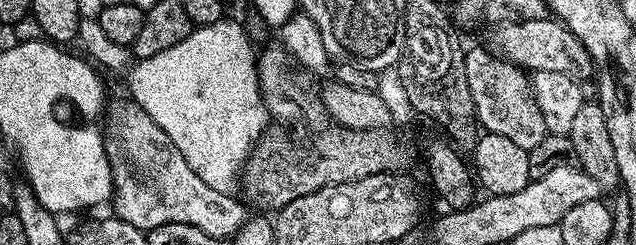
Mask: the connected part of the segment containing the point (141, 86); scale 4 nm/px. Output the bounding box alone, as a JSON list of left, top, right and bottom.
[129,16,268,194]

